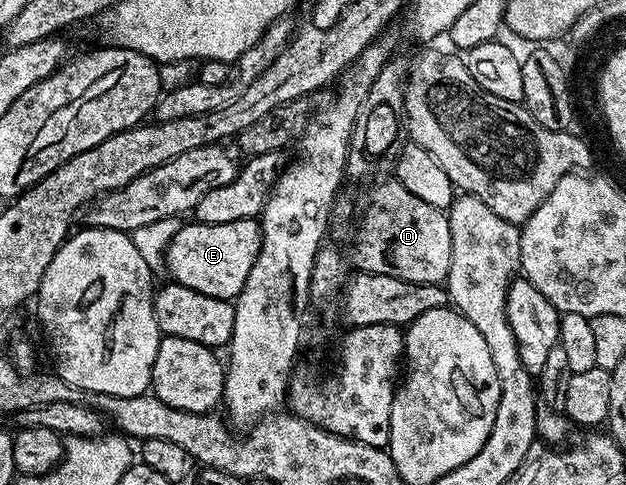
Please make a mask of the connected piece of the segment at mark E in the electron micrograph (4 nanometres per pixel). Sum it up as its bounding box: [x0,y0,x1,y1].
[165,219,263,300]

